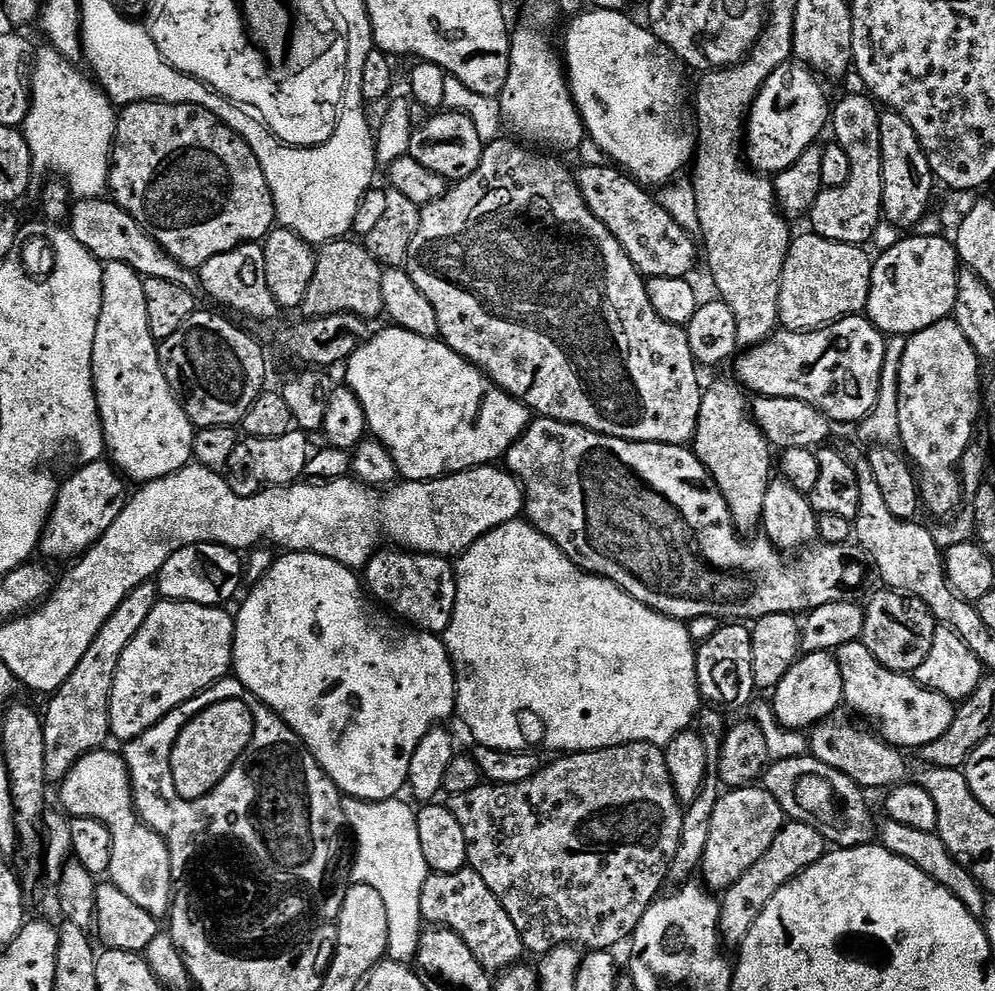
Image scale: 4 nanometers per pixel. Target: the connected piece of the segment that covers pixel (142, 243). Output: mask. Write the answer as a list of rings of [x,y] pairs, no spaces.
[[[101,198],[99,200],[77,199],[70,208],[70,231],[90,254],[104,264],[128,264],[131,268],[145,278],[166,278],[166,282],[178,282],[186,290],[194,293],[201,291],[199,275],[193,269],[183,268],[153,236],[151,236],[143,226],[126,210],[122,210],[116,205],[116,201],[111,198]]]

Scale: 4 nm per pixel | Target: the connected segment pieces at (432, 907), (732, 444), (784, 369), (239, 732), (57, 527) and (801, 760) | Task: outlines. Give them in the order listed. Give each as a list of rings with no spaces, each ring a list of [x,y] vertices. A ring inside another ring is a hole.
[[[465,866],[454,874],[441,872],[429,875],[426,886],[422,886],[422,910],[425,921],[429,925],[448,928],[466,946],[470,946],[470,954],[478,958],[489,974],[499,974],[519,963],[526,949],[518,934],[518,926],[510,922],[510,914],[502,910],[502,902],[490,894],[490,886],[482,882],[482,878],[474,869]]]
[[[735,379],[720,380],[709,388],[707,385],[698,414],[694,451],[702,466],[706,466],[714,478],[718,490],[722,490],[722,498],[726,498],[732,514],[732,523],[741,533],[755,533],[752,531],[755,528],[757,531],[762,524],[768,485],[774,480],[774,449],[753,420],[749,397]]]
[[[864,314],[847,316],[827,328],[816,328],[813,332],[777,330],[761,344],[753,344],[735,357],[734,376],[749,393],[756,392],[752,394],[757,397],[777,396],[801,400],[823,412],[829,421],[837,425],[855,425],[864,421],[876,409],[887,345],[885,333],[879,332]]]
[[[240,696],[221,697],[206,704],[202,709],[193,712],[184,724],[180,724],[175,740],[170,747],[170,766],[172,780],[178,792],[186,798],[204,794],[212,784],[222,784],[224,776],[230,774],[234,766],[234,756],[240,754],[242,748],[248,748],[248,740],[252,740],[252,720],[256,713],[248,699]]]
[[[107,459],[80,464],[77,469],[68,481],[65,479],[61,483],[56,494],[52,513],[48,515],[48,525],[40,538],[38,552],[41,557],[44,555],[52,560],[71,561],[83,556],[100,541],[106,530],[110,530],[114,518],[118,518],[118,514],[122,514],[122,510],[128,505],[129,485],[125,477]]]
[[[792,756],[789,760],[773,759],[762,777],[762,787],[782,806],[785,817],[805,820],[823,834],[836,848],[861,848],[875,841],[878,834],[876,817],[868,805],[865,789],[855,784],[842,770],[826,766],[817,756]]]

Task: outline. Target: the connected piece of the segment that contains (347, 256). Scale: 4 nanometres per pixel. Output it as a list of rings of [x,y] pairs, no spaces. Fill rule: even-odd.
[[[352,238],[331,240],[317,251],[314,278],[302,305],[305,317],[333,316],[349,312],[355,316],[373,318],[384,311],[382,302],[382,274],[384,268],[373,258],[363,243]],[[353,240],[353,241],[352,241]]]

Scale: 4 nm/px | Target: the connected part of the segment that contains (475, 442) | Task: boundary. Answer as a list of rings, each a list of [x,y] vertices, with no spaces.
[[[395,326],[387,327],[382,329],[381,332],[379,329],[365,344],[360,345],[358,350],[354,350],[352,356],[348,357],[346,361],[346,369],[348,368],[346,386],[358,398],[358,402],[362,402],[362,410],[368,419],[368,432],[386,446],[386,450],[394,458],[397,473],[404,480],[437,480],[439,476],[449,476],[455,472],[477,468],[483,464],[496,464],[499,461],[499,456],[500,459],[507,457],[510,446],[514,446],[516,439],[528,429],[530,423],[528,407],[522,402],[515,400],[510,394],[503,392],[480,369],[475,368],[469,360],[461,358],[443,340],[439,338],[435,340],[422,338],[422,334],[410,334],[410,330],[402,330]]]

